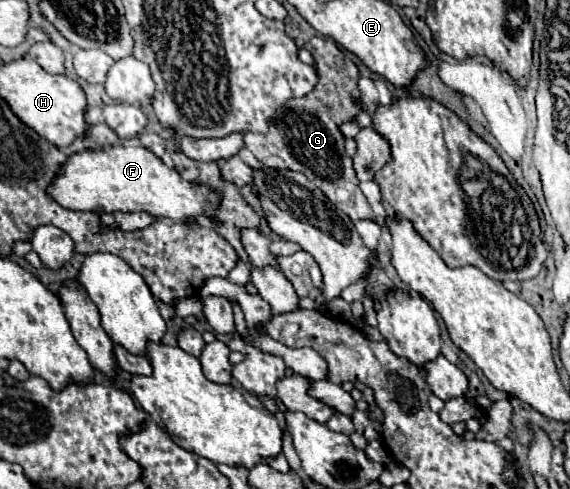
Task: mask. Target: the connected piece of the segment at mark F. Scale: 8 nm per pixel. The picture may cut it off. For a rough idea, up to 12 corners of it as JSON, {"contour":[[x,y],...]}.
{"contour":[[144,146],[72,154],[68,210],[194,222],[218,198]]}

